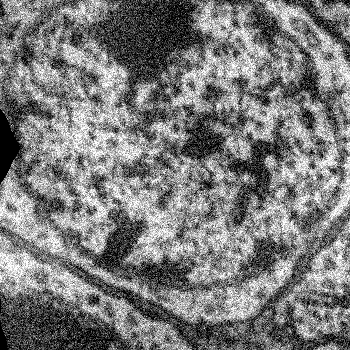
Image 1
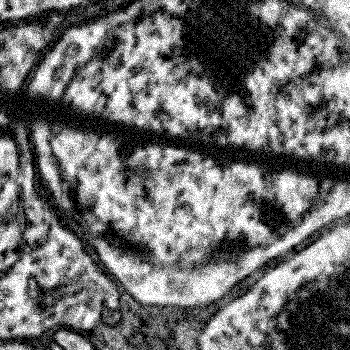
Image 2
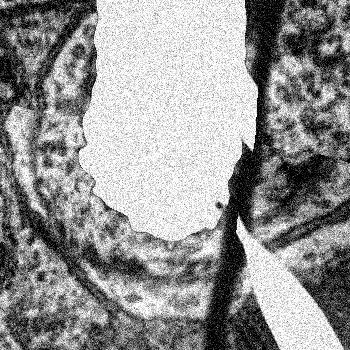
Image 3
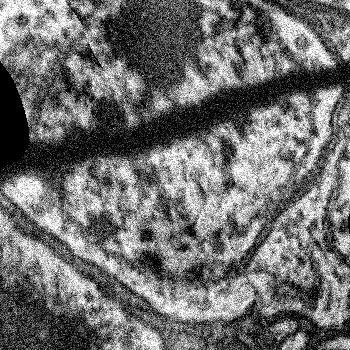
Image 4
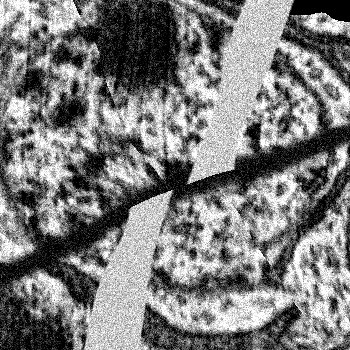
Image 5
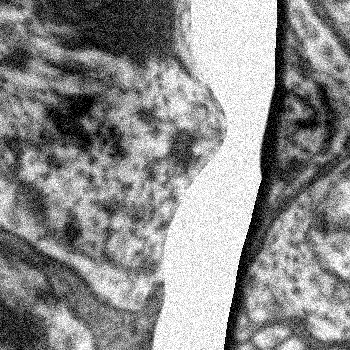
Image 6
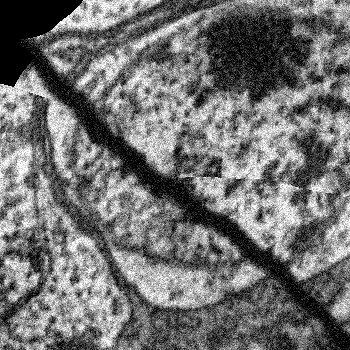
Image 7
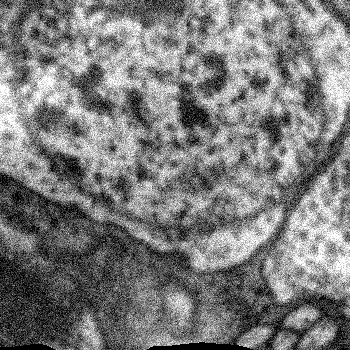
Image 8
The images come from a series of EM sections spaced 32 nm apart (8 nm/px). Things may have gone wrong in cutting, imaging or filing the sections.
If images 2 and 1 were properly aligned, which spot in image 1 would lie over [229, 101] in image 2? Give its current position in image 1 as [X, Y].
[145, 88]

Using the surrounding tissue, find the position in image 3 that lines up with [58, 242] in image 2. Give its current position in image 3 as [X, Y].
[44, 269]

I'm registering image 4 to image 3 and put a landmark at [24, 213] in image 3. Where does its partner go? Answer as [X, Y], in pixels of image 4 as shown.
[321, 176]

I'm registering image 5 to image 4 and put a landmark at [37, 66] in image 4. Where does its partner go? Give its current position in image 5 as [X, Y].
[5, 67]

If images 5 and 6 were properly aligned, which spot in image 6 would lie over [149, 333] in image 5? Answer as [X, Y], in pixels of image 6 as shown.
[77, 306]

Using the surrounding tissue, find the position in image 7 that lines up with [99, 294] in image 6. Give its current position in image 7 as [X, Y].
[245, 294]

